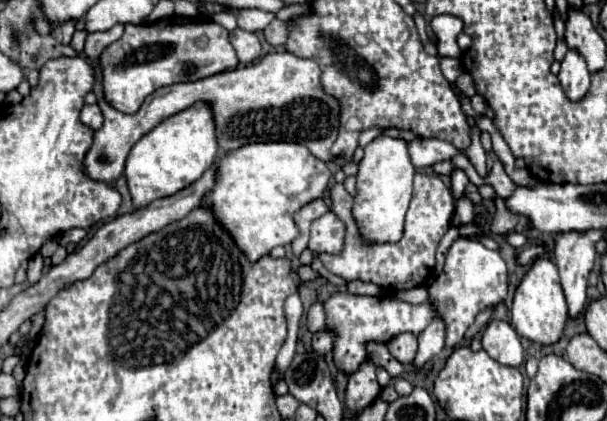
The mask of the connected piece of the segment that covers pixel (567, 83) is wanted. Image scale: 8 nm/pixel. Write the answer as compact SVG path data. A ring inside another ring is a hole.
M568 49L566 57L562 61L558 79L560 79L560 85L570 101L580 101L590 89L590 73L586 69L586 63L572 49Z

